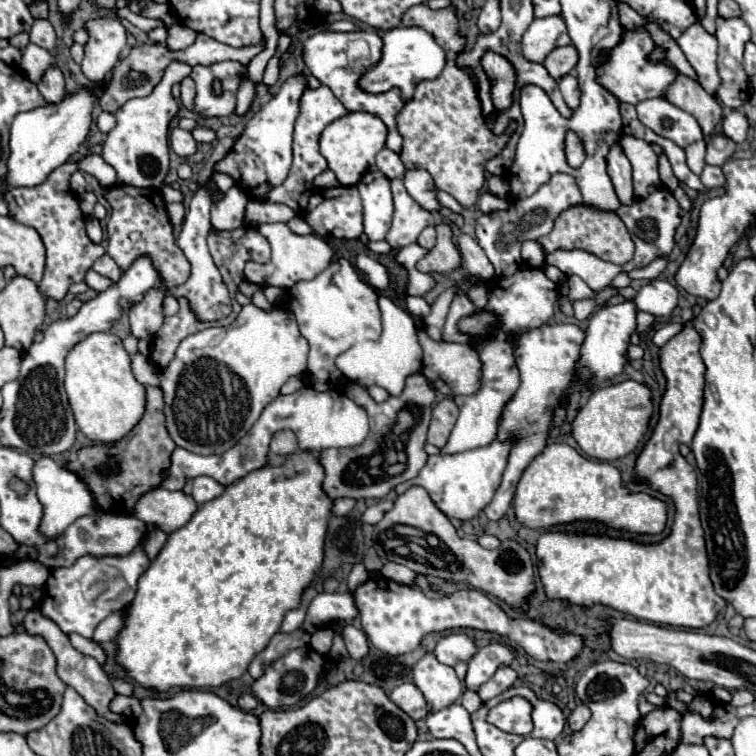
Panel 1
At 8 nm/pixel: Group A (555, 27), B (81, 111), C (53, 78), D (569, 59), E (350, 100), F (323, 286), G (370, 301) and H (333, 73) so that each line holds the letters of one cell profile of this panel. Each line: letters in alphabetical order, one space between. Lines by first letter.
A
B
C
D
E H
F G

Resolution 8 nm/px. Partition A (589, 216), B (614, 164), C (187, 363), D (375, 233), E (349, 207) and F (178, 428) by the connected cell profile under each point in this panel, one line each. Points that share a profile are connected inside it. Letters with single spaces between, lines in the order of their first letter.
A
B
C F
D
E

